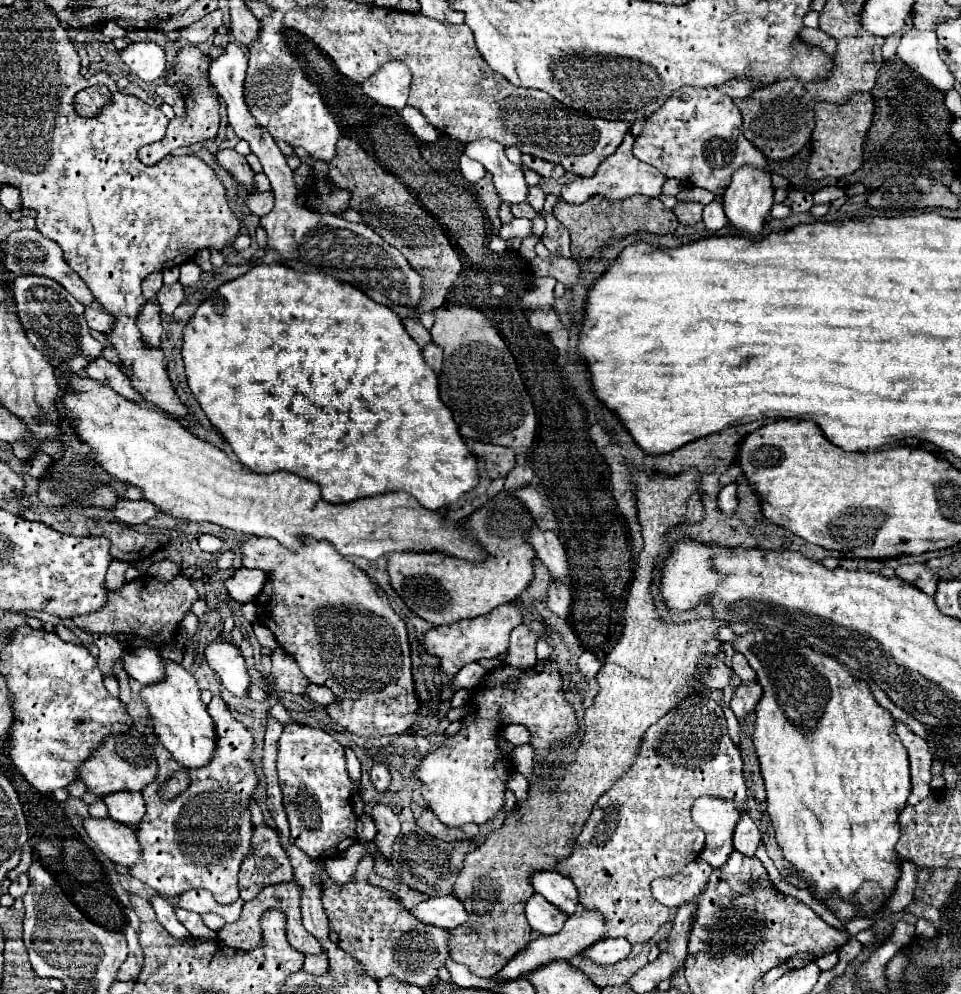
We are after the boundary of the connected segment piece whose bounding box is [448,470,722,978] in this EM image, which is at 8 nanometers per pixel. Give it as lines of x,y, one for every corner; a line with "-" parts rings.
692,470
672,478
650,478
644,472
634,472
634,486
644,550
626,597
622,638
606,656
596,676
600,692
584,714
586,734
576,750
580,758
566,766
558,790
548,794
542,786
532,786
530,798
524,804
516,804
514,816
506,818
502,828
490,834
482,846
466,854
454,884
452,894
464,904
468,920
464,922
466,930
450,930
450,958
480,978
496,976
530,942
532,928
524,916
526,898
534,894
530,876
540,870
554,870
560,860
572,854
572,846
592,806
628,770
640,746
640,736
672,706
684,700
688,692
704,692
700,672
708,668
708,658
720,656
722,642
714,638
718,620
700,618
682,626
664,624
656,618
652,594
648,592
652,570
666,536
664,532
676,524
692,524
704,516
698,494
700,476

